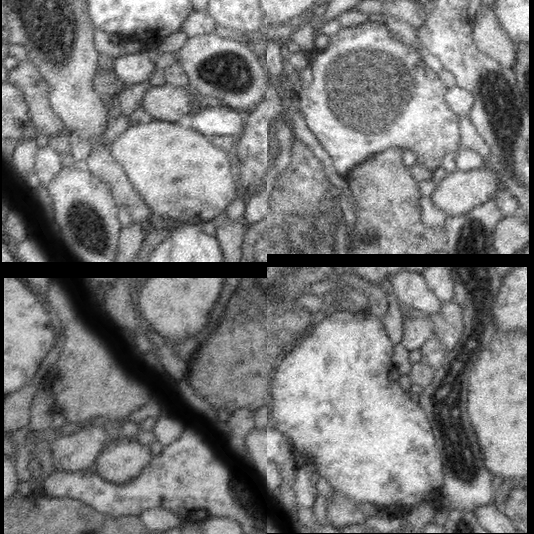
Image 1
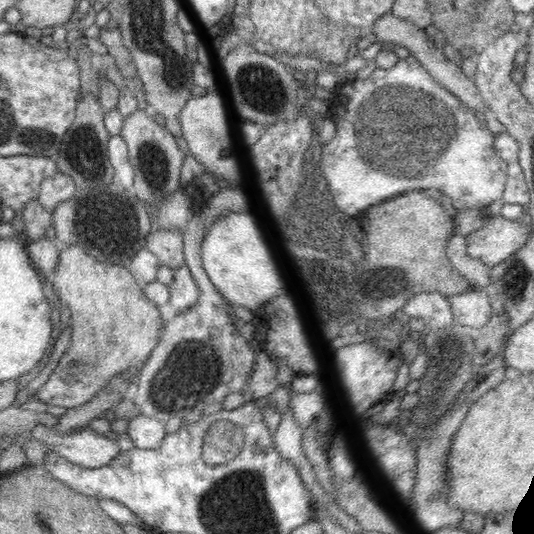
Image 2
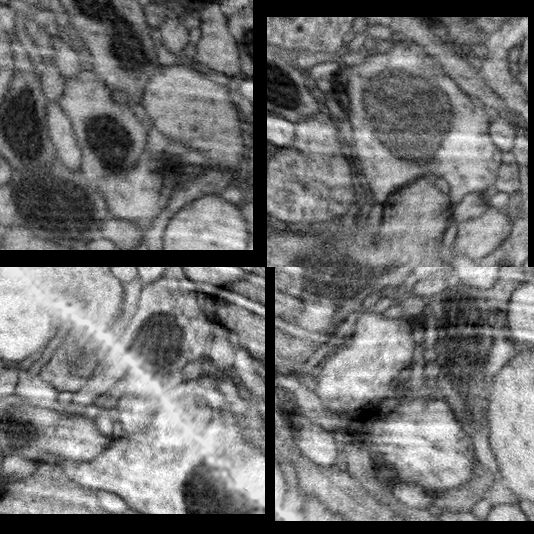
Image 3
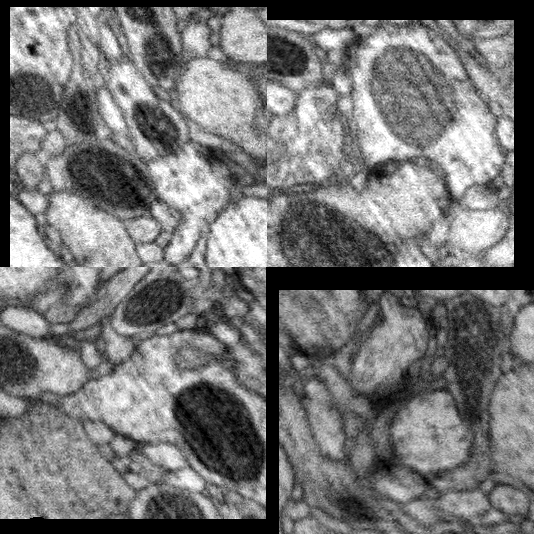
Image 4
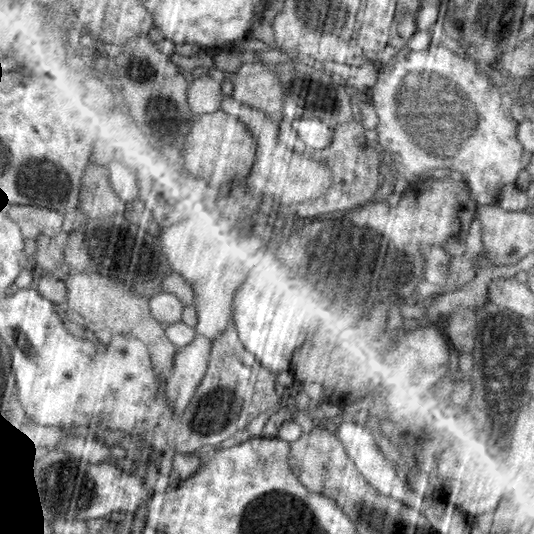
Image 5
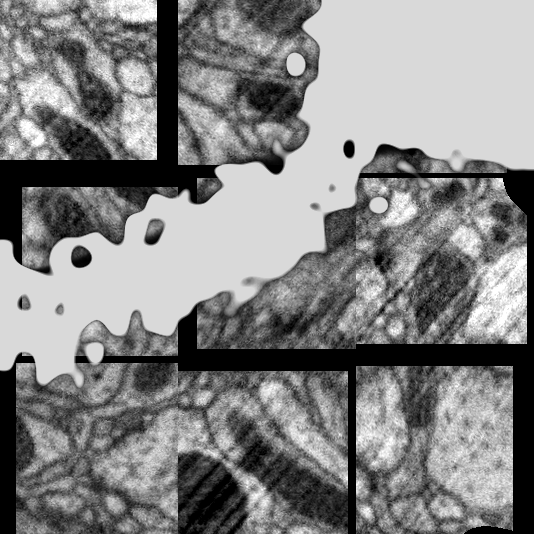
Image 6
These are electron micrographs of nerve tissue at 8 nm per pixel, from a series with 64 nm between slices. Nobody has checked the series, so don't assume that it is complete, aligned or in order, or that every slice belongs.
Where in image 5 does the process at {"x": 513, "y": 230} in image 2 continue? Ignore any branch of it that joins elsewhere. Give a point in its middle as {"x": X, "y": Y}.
{"x": 508, "y": 236}

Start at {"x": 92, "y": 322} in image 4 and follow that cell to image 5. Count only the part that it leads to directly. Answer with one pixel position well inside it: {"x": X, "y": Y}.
{"x": 193, "y": 363}

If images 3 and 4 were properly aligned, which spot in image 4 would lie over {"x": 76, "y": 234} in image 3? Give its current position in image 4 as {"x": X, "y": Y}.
{"x": 129, "y": 210}

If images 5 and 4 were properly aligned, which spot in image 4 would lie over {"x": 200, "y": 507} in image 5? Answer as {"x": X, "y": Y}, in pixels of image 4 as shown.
{"x": 132, "y": 394}

